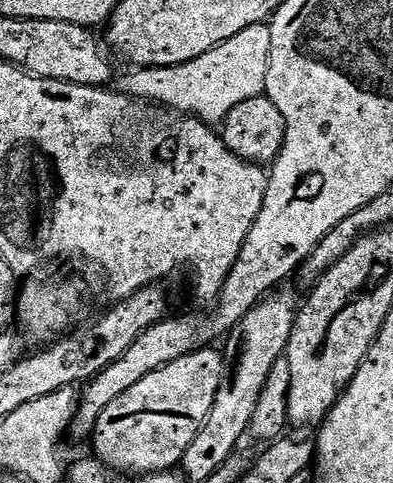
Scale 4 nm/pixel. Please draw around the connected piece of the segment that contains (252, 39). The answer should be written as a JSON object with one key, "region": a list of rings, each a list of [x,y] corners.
{"region":[[[266,24],[245,27],[241,35],[225,39],[225,43],[213,47],[213,51],[205,51],[205,55],[189,63],[167,65],[163,69],[132,68],[127,71],[131,73],[124,77],[119,75],[114,78],[113,89],[137,101],[170,107],[180,114],[198,117],[215,127],[224,122],[239,103],[264,96],[270,46],[271,30]]]}

